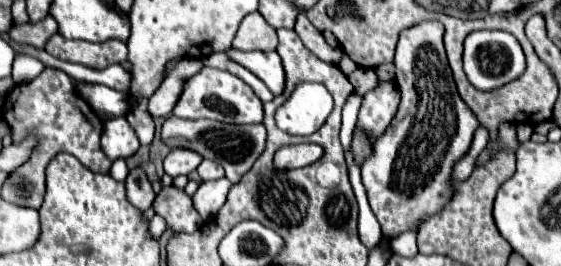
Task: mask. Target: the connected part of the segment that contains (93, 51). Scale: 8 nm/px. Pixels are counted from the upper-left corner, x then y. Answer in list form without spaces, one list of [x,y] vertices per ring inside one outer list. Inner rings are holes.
[[[55,34],[45,50],[67,62],[83,64],[93,70],[105,70],[111,64],[125,64],[127,62],[127,46],[123,42],[105,42],[105,44],[87,44],[79,40],[65,40],[61,34]]]

